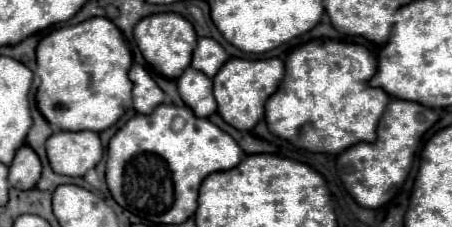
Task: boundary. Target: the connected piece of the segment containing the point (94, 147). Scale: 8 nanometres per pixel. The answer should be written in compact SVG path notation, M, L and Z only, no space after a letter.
M57 132L47 140L47 158L57 174L83 176L103 156L97 132Z

